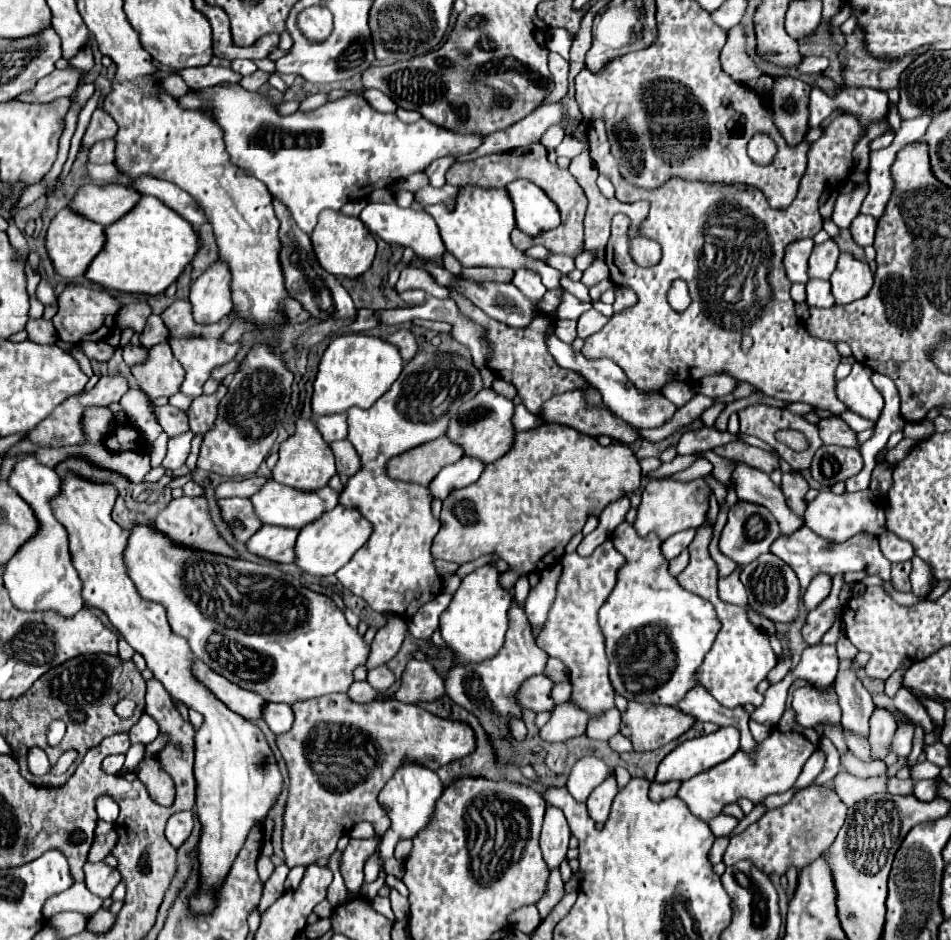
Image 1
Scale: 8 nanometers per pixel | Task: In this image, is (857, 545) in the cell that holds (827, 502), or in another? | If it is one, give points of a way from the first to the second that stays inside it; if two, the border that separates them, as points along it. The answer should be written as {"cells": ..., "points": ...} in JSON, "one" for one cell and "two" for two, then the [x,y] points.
{"cells":"two","points":[[805,525],[809,526],[810,530],[813,530],[816,534],[834,542],[845,542],[845,539],[859,533],[873,534],[878,537]]}

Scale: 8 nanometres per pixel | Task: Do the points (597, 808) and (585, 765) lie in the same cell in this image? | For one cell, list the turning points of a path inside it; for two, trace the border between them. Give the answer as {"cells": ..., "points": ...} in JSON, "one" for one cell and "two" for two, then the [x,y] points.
{"cells":"two","points":[[586,803],[586,800],[590,797],[590,794],[600,784],[602,784],[602,782],[604,782],[604,780],[607,778],[607,775],[611,773]]}

